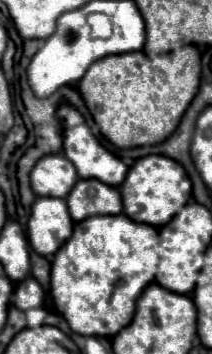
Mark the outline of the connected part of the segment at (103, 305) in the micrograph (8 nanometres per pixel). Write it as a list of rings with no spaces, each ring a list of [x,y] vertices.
[[[125,214],[89,216],[87,220],[75,224],[73,236],[55,252],[51,266],[51,296],[57,312],[63,314],[73,332],[83,336],[111,338],[131,322],[139,294],[147,284],[153,282],[157,272],[159,262],[155,254],[157,242],[159,242],[157,228],[149,224],[139,224]]]

